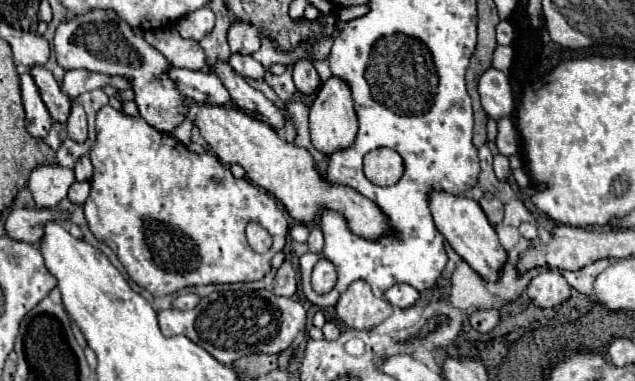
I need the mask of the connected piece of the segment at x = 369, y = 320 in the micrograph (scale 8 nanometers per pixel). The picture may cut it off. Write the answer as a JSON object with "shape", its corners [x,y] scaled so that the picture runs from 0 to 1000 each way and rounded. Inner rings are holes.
{"shape":[[[575,738],[553,743],[537,774],[528,811],[531,811],[531,832],[546,858],[562,869],[572,869],[572,864],[581,869],[594,858],[619,822],[616,795],[591,780],[581,743]]]}

